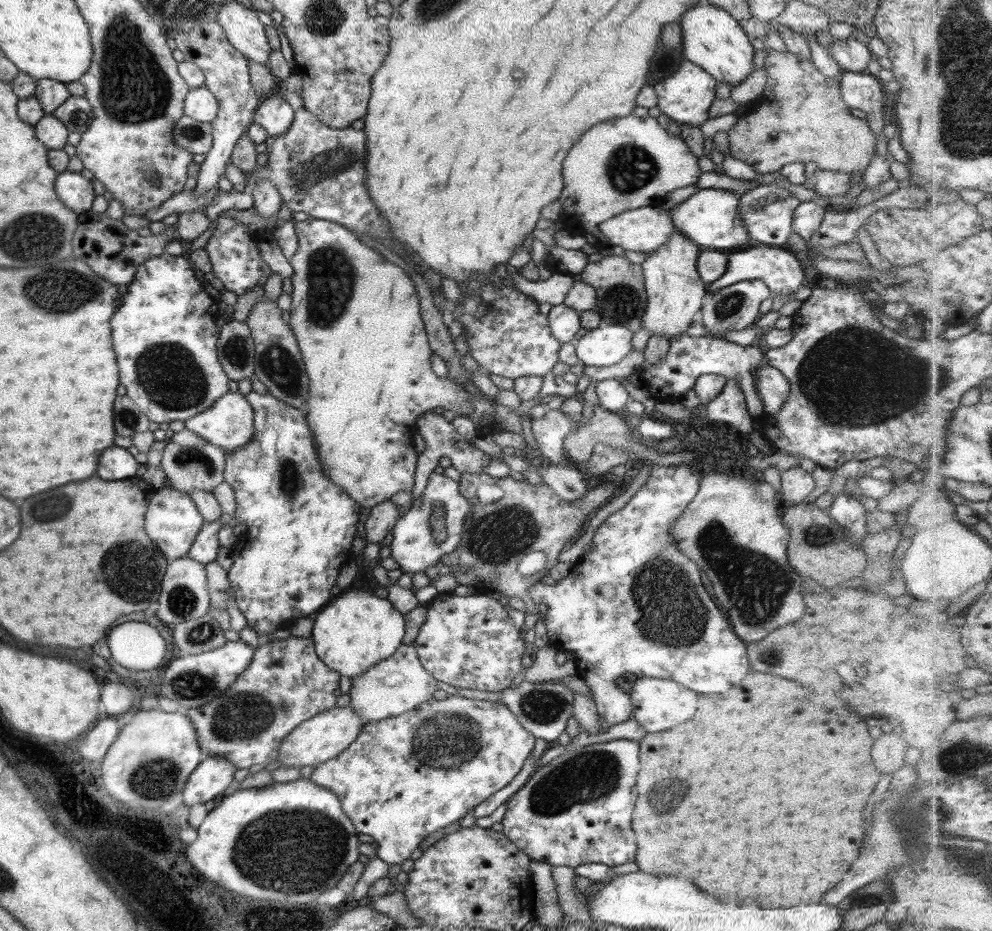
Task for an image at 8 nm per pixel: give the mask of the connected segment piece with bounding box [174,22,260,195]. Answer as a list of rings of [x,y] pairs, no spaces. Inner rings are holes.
[[[202,22],[198,26],[193,26],[191,30],[184,30],[184,32],[176,30],[174,40],[177,49],[184,54],[184,60],[198,65],[198,68],[204,73],[204,86],[218,101],[218,114],[210,123],[213,138],[212,148],[208,150],[208,154],[201,164],[194,189],[194,195],[204,195],[206,191],[218,188],[218,181],[225,173],[226,164],[230,160],[237,140],[254,123],[260,97],[252,86],[248,59],[230,44],[220,23]]]

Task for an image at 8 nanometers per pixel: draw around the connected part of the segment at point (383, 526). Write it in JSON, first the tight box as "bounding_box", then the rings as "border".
{"bounding_box":[364,500,400,544],"border":[[[384,500],[371,508],[369,517],[364,523],[366,543],[379,544],[386,538],[388,532],[394,530],[396,522],[399,522],[400,512],[392,500]]]}

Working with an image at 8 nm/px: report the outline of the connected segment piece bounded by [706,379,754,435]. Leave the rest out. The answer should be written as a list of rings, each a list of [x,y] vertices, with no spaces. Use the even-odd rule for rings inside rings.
[[[727,381],[722,393],[706,407],[707,417],[715,422],[735,426],[736,430],[750,435],[753,431],[753,420],[748,412],[745,395],[738,381]]]

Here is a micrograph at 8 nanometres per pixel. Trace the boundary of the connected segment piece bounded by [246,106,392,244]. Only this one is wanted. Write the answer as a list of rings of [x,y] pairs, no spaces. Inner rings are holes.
[[[303,106],[294,112],[294,121],[290,129],[282,132],[282,136],[268,136],[265,143],[269,156],[268,163],[264,167],[257,166],[250,175],[246,175],[246,189],[250,190],[260,180],[270,180],[278,188],[283,202],[292,212],[306,212],[311,218],[335,222],[352,232],[372,236],[382,244],[392,240],[392,236],[388,234],[388,226],[380,218],[378,206],[374,206],[366,186],[368,148],[364,130],[354,130],[352,127],[342,130],[329,128]]]

